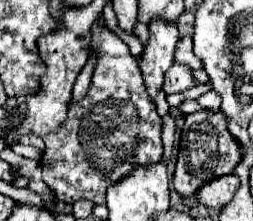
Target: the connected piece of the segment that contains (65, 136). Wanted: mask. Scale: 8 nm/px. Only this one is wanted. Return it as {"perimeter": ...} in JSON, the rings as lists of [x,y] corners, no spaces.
{"perimeter":[[[97,20],[91,28],[91,42],[89,52],[97,58],[91,86],[79,102],[69,102],[67,106],[67,120],[61,124],[57,132],[43,136],[45,148],[39,160],[43,170],[43,182],[55,192],[55,198],[67,204],[75,200],[91,200],[95,204],[105,204],[105,192],[111,184],[119,182],[127,176],[133,168],[141,164],[155,164],[163,156],[163,142],[161,142],[161,116],[155,110],[155,104],[149,100],[145,92],[145,84],[141,78],[141,70],[137,58],[129,52],[129,46],[115,36],[111,30],[101,26]]]}

